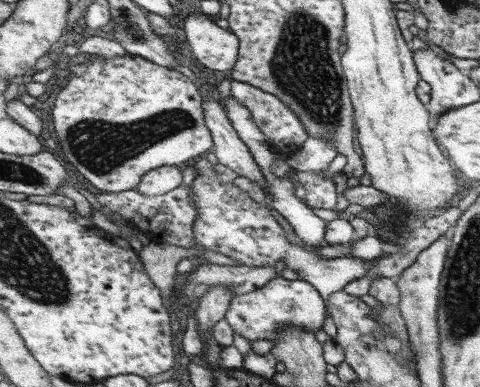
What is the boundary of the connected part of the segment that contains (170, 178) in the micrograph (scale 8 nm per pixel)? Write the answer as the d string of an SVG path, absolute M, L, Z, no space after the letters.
M163 166L149 171L138 187L142 194L157 197L172 193L183 184L183 170L177 166Z

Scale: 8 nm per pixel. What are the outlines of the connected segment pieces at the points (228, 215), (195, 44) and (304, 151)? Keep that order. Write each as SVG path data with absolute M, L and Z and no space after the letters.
M198 158L194 166L199 170L200 176L194 181L192 189L194 190L194 202L198 205L199 218L197 218L195 224L196 238L199 241L201 248L213 250L224 254L233 260L236 264L247 265L252 267L279 264L279 260L282 260L289 269L298 273L301 279L305 279L307 282L317 287L317 290L321 293L321 298L325 300L325 308L327 310L327 318L325 318L325 324L323 324L322 330L325 330L329 334L330 339L335 340L337 334L337 326L334 324L332 317L330 316L329 303L327 300L331 297L331 294L337 291L343 290L348 284L352 284L358 278L364 277L368 273L367 264L360 260L358 257L341 257L341 258L319 258L317 254L308 252L295 244L291 244L285 236L285 230L281 228L281 224L277 222L277 218L269 212L267 209L271 209L269 202L261 206L257 204L247 192L243 192L241 188L237 188L235 184L230 183L225 185L220 182L220 179L216 178L216 171L213 164L205 158Z
M194 12L185 19L184 30L188 44L196 60L213 71L231 71L240 57L240 38L229 28L223 29L215 24L213 17Z
M309 136L301 150L286 158L286 162L297 172L325 171L331 166L337 154L339 151L331 141Z

